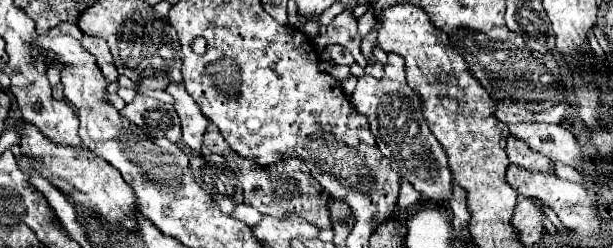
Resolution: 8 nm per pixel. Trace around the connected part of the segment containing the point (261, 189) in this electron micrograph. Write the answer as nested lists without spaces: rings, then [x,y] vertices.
[[[209,124],[207,134],[205,134],[205,148],[210,153],[225,154],[229,156],[229,166],[235,168],[243,190],[245,190],[245,204],[257,208],[261,214],[267,216],[277,216],[277,218],[285,218],[291,214],[297,214],[299,218],[307,220],[309,224],[319,224],[321,218],[321,230],[331,230],[331,216],[329,216],[329,194],[321,188],[321,184],[311,176],[309,168],[301,162],[301,160],[279,160],[277,164],[271,164],[269,168],[261,168],[257,166],[253,160],[243,160],[241,156],[237,156],[229,144],[225,144],[221,132],[217,130],[215,124]]]

